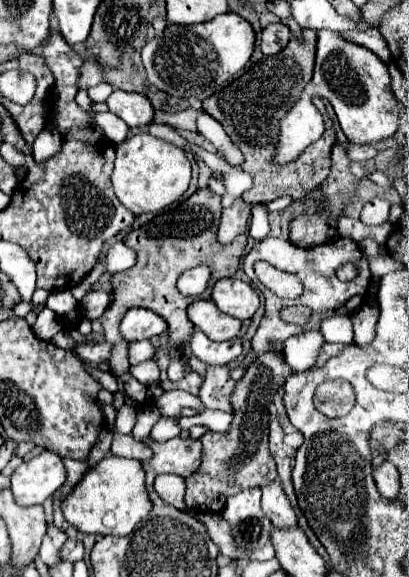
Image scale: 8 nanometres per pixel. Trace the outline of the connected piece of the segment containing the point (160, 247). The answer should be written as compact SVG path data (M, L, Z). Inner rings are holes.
M204 188L204 190L196 190L188 200L184 200L176 208L158 214L148 224L144 224L138 230L132 230L130 234L124 236L124 244L136 252L138 262L130 270L112 276L110 282L112 282L112 290L114 290L114 302L112 302L112 308L108 308L104 312L104 316L100 318L104 332L106 332L106 342L113 345L109 370L114 376L120 376L120 374L129 371L130 368L128 343L123 339L119 330L120 320L130 306L138 304L142 308L150 308L152 312L160 314L168 322L170 350L178 352L178 350L186 348L186 344L194 332L194 324L186 316L188 304L192 304L198 298L208 300L210 290L212 290L210 286L218 278L224 278L224 276L232 278L236 274L242 250L246 246L246 236L244 234L240 236L240 244L234 242L228 246L220 246L216 242L220 212L222 212L220 196L216 196L212 190ZM200 264L208 266L212 272L208 288L200 296L182 296L178 292L178 286L176 286L180 274L184 270L190 270L190 268L200 266Z

